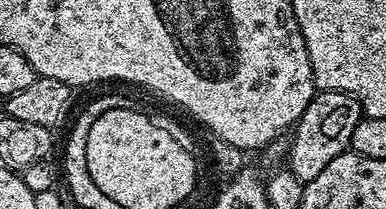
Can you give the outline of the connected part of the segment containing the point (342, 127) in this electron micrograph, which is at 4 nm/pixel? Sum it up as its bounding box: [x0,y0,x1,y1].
[286,90,364,184]

